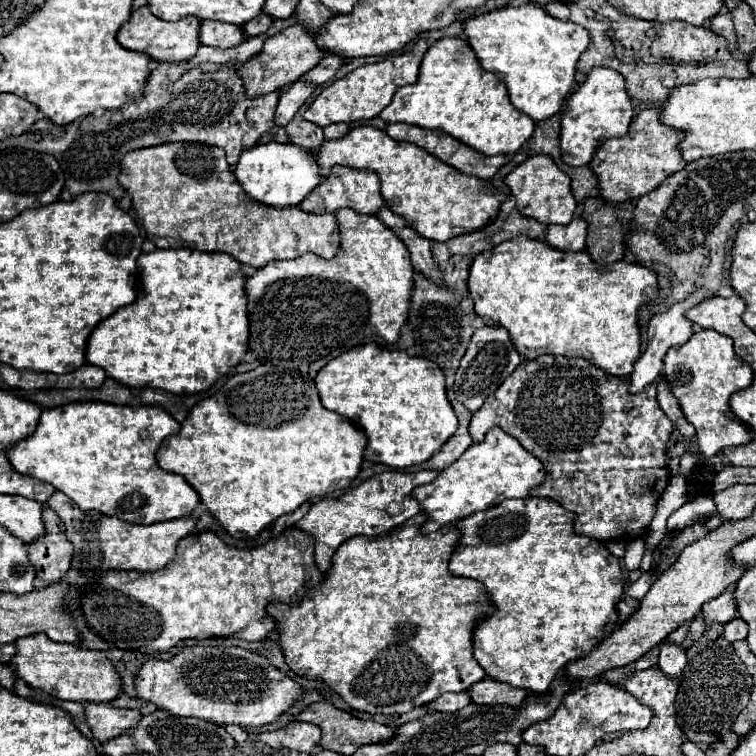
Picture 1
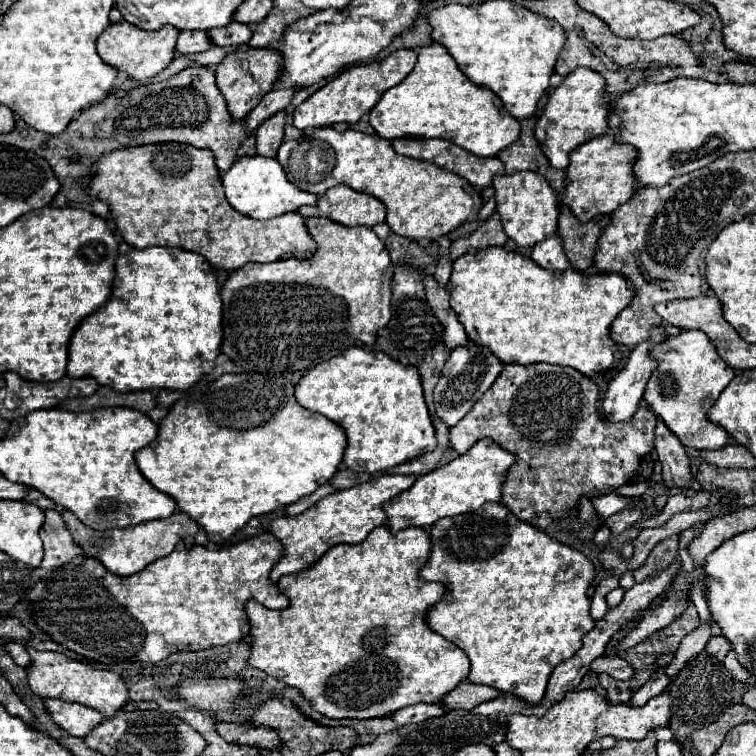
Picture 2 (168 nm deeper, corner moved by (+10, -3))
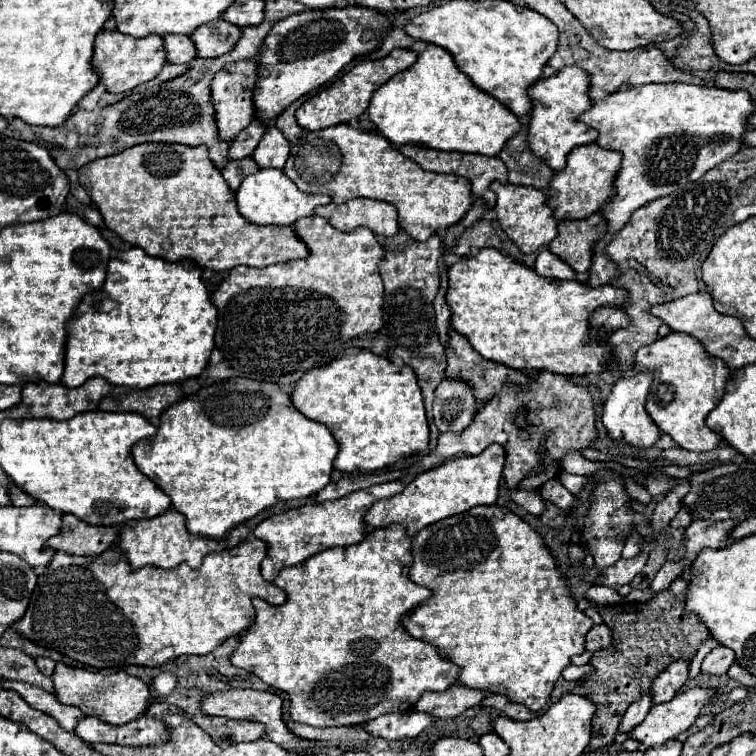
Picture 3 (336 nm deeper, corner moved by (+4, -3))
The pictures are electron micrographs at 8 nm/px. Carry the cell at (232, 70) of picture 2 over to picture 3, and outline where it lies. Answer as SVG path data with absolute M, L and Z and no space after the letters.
M242 59L232 65L226 65L212 79L212 99L220 129L220 139L232 141L242 129L254 121L254 89L258 81L258 63L254 59Z

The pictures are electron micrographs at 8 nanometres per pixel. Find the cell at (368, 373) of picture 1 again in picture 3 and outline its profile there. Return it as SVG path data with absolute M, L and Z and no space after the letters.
M350 347L336 361L324 367L316 367L314 371L308 371L296 383L290 397L300 413L304 413L314 421L324 423L336 437L340 451L334 459L334 467L338 471L348 471L348 473L382 471L386 467L392 467L402 457L426 451L430 445L430 429L428 429L424 399L414 371L406 365L398 367L390 363L386 357L376 355L368 349Z

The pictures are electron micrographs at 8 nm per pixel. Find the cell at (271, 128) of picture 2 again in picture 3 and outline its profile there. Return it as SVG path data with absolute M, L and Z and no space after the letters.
M270 125L254 151L254 161L258 163L260 169L268 169L268 167L282 169L288 155L290 155L288 139L284 137L284 133L278 127Z

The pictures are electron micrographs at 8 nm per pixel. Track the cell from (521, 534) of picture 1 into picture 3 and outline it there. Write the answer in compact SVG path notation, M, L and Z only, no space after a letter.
M478 505L466 513L442 519L434 525L428 525L426 529L422 529L414 541L412 541L412 553L414 553L414 561L412 561L412 569L410 569L410 579L418 585L424 585L432 591L432 599L428 599L426 603L418 605L410 615L406 615L406 619L402 619L406 631L412 637L430 641L432 645L436 645L440 649L440 653L448 659L452 659L462 671L458 675L458 683L466 685L466 687L474 687L474 689L484 689L484 691L492 691L492 693L500 693L504 697L508 697L514 703L522 703L532 711L540 711L548 699L550 693L554 689L554 683L560 679L562 671L572 663L570 659L574 655L582 655L584 653L584 639L586 633L592 629L592 619L580 611L576 607L576 601L570 595L570 587L566 583L566 577L562 575L562 569L558 565L558 559L550 553L550 549L544 545L542 537L524 521L520 519L516 513L512 513L506 507L498 507L498 505Z

